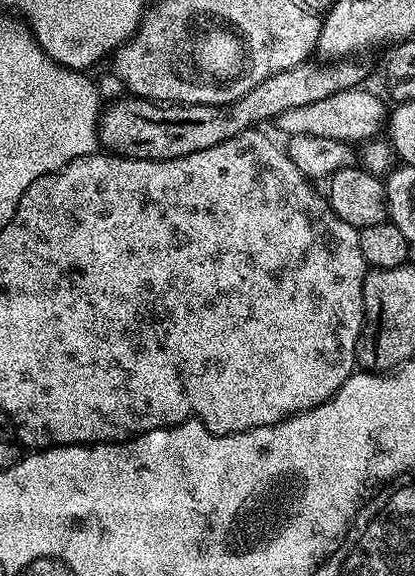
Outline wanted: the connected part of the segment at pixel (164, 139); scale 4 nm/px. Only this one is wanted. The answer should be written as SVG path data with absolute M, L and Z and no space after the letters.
M317 58L304 60L299 66L291 66L291 70L279 70L279 74L271 74L271 78L263 78L259 86L247 90L247 94L232 100L230 104L175 104L143 100L140 96L129 94L104 105L97 121L97 138L100 147L106 153L129 156L133 160L170 160L195 154L195 150L207 150L207 146L219 146L219 142L227 142L227 138L235 138L235 134L245 132L248 128L257 128L264 120L272 121L283 110L310 105L311 102L331 98L331 94L362 87L366 83L364 80L369 76L369 68L363 61L355 59L359 58L337 58L332 62L322 62Z

